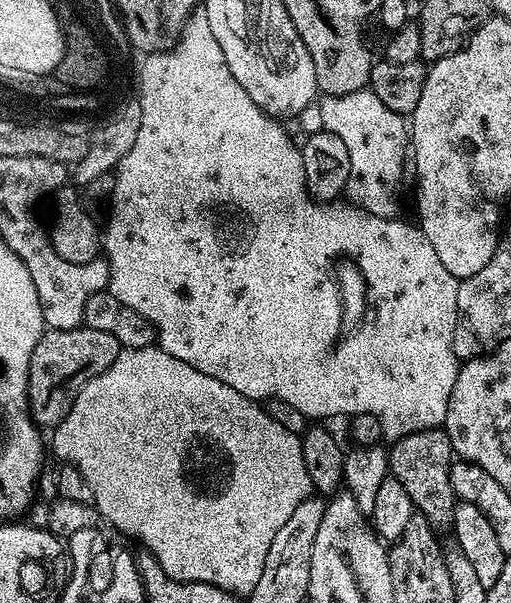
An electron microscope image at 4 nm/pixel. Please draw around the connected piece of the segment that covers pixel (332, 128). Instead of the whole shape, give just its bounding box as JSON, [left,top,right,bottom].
[318,88,409,218]

